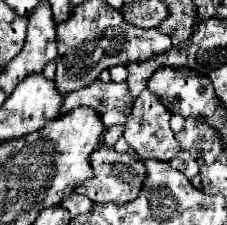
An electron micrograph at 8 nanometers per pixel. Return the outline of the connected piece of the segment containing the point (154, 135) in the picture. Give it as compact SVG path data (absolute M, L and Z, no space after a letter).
M143 90L141 96L133 102L129 120L125 122L123 138L127 140L127 144L135 150L135 154L139 158L157 158L157 160L169 162L181 150L169 128L169 118L171 118L169 110L157 100L157 96L153 96L153 92L149 92L149 90Z

